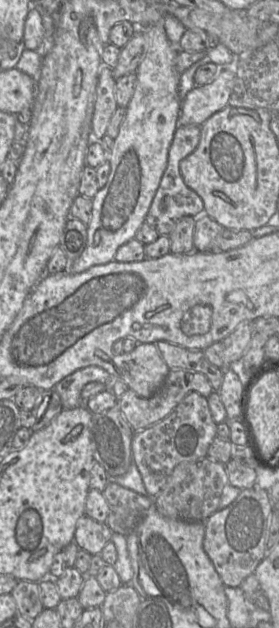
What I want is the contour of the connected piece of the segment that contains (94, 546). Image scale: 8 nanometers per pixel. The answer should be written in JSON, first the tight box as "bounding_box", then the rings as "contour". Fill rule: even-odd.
{"bounding_box":[74,515,112,555],"contour":[[[84,515],[76,526],[74,542],[91,555],[100,554],[105,544],[111,540],[112,533],[106,522],[98,522]]]}

